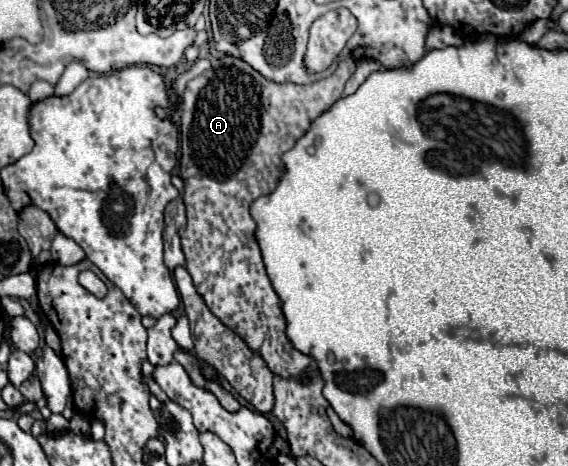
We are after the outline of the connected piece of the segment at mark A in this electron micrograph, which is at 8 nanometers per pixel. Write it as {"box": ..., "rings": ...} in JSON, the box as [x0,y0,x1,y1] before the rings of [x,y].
{"box":[180,56,356,378],"rings":[[[224,56],[220,60],[214,60],[210,70],[192,78],[184,90],[184,108],[180,118],[180,176],[186,188],[184,204],[188,224],[180,232],[180,238],[182,250],[186,254],[186,270],[190,272],[198,294],[204,298],[212,314],[222,324],[240,334],[252,350],[258,350],[262,354],[268,368],[284,378],[302,374],[312,364],[312,358],[296,350],[286,336],[282,304],[266,276],[260,246],[256,240],[256,224],[250,216],[250,204],[256,198],[274,192],[280,176],[284,174],[282,154],[294,148],[296,140],[300,140],[300,136],[308,132],[312,120],[316,120],[316,116],[322,116],[342,96],[344,84],[350,80],[354,70],[356,68],[336,68],[336,72],[328,78],[308,86],[298,86],[292,82],[278,84],[266,80],[244,60]]]}

